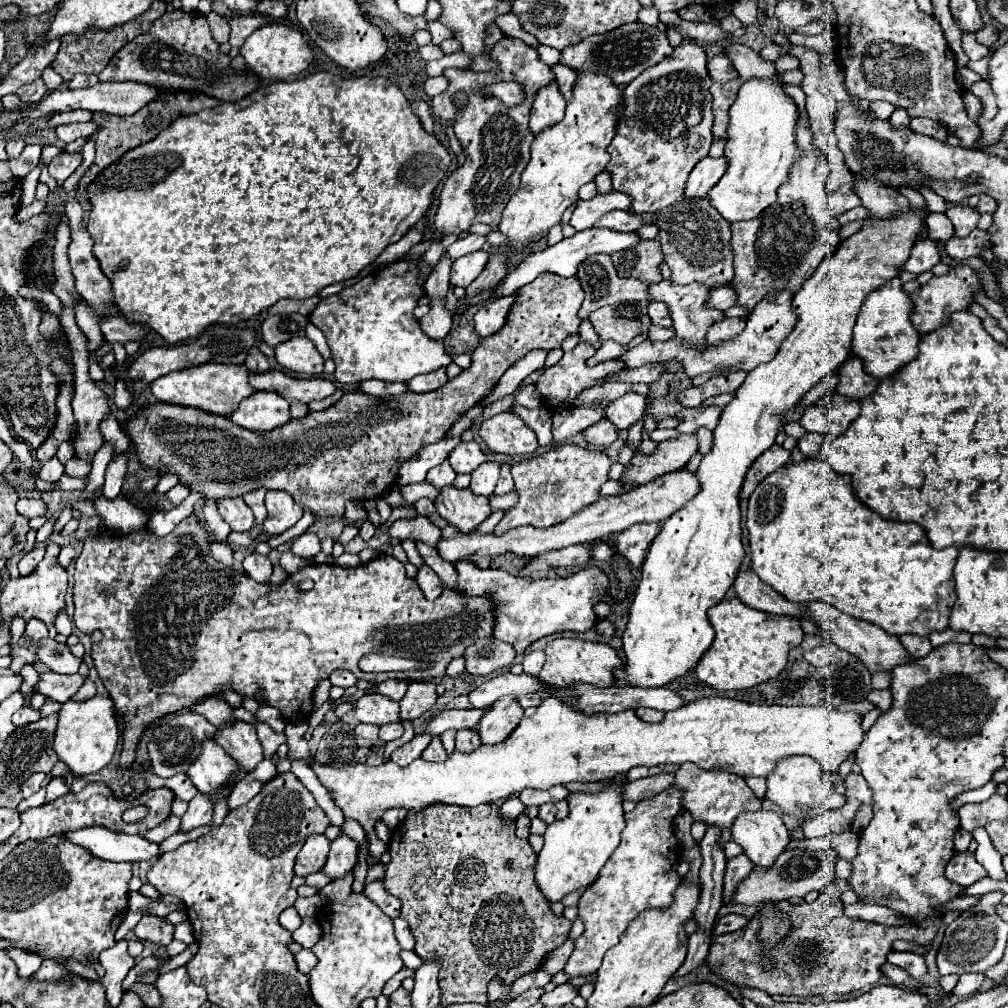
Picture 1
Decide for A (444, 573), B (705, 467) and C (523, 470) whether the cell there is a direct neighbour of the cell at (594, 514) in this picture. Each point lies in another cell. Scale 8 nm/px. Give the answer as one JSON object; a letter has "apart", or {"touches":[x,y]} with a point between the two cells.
{"A":{"touches":[441,556]},"B":{"touches":[688,501]},"C":{"touches":[547,527]}}

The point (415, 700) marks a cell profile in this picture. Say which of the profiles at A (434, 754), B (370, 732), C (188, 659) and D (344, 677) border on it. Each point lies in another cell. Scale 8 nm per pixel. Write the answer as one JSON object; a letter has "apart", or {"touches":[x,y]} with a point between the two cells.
{"A":"apart","B":"apart","C":{"touches":[419,680]},"D":"apart"}

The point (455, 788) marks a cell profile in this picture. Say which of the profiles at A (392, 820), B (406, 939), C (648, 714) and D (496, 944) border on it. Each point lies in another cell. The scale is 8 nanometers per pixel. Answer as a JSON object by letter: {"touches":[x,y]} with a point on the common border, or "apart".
{"A":{"touches":[393,807]},"B":"apart","C":{"touches":[648,721]},"D":{"touches":[450,804]}}

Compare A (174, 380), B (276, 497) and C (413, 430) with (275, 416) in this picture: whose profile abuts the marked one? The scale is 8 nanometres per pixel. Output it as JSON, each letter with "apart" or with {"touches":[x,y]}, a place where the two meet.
{"A":{"touches":[242,401]},"B":"apart","C":{"touches":[256,430]}}

